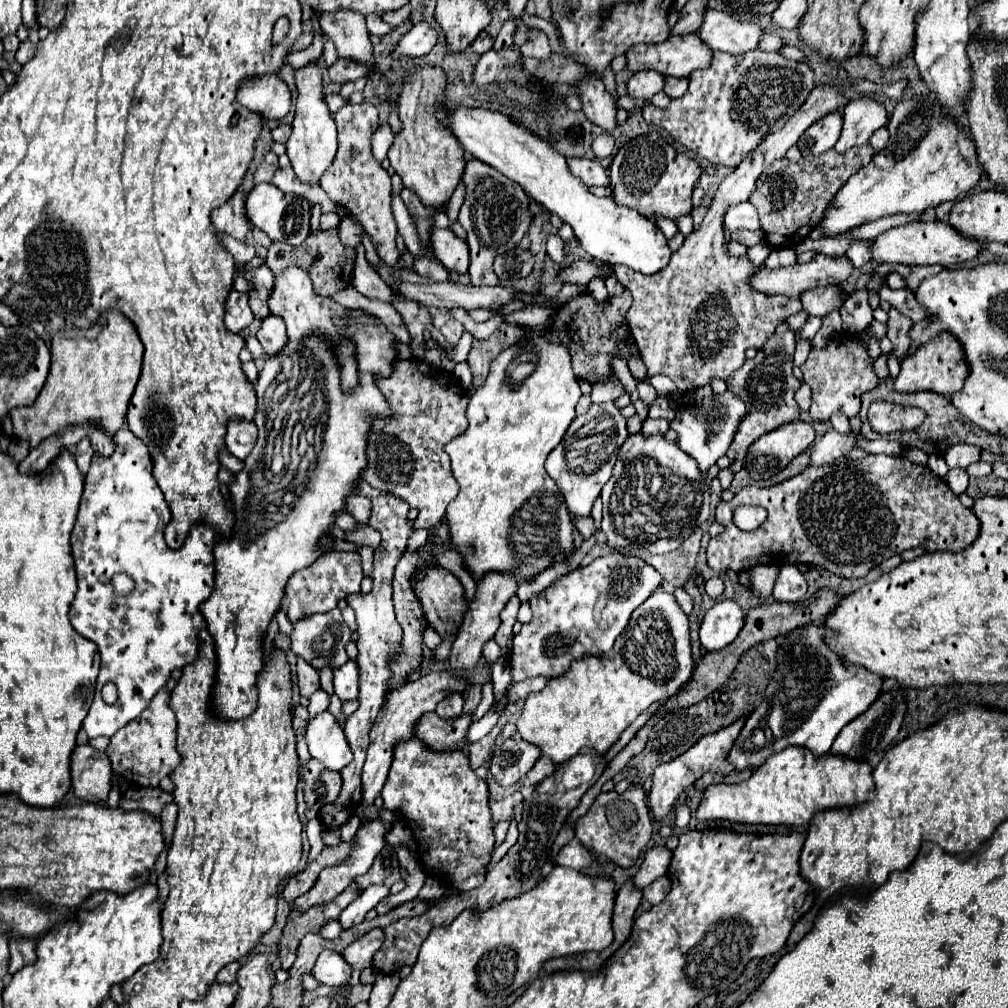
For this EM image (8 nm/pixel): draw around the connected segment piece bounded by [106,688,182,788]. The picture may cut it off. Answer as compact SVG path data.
M162 688L156 694L156 698L152 698L148 710L144 710L144 714L136 718L136 722L130 722L128 726L120 728L110 738L110 746L106 748L114 774L126 778L136 786L158 788L160 780L164 776L170 776L174 768L182 762L180 754L176 752L176 720L174 720L174 712L168 706L168 696L170 694Z

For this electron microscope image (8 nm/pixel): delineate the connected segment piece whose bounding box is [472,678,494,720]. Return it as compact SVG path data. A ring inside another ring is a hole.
M488 678L488 682L482 686L482 700L480 700L478 708L476 708L476 710L474 710L474 714L472 714L472 720L482 718L482 714L484 714L484 712L494 704L494 692L492 692L492 688L494 688L492 678Z

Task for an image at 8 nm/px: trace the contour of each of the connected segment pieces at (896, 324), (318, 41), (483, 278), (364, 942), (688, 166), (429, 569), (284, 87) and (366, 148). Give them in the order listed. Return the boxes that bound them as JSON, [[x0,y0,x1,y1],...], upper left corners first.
[[886,308,912,362],[286,26,324,68],[458,158,532,286],[344,928,384,990],[610,132,702,220],[410,564,470,640],[240,74,292,120],[320,100,398,266]]

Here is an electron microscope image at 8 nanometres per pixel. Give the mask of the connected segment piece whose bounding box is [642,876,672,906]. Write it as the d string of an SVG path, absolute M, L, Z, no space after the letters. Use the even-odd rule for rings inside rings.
M662 876L662 878L654 880L650 886L646 886L642 892L644 892L644 898L654 906L654 904L660 904L666 898L670 888L672 888L672 884L670 884L668 876Z

